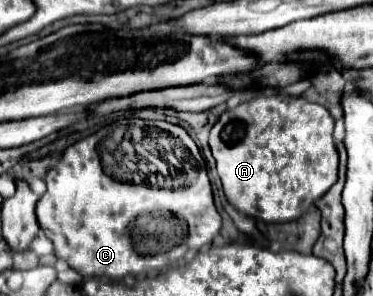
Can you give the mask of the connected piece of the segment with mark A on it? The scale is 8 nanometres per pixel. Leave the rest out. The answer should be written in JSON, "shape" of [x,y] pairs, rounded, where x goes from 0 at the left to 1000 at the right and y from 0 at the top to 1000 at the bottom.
{"shape":[[[753,307],[748,314],[700,314],[625,368],[609,368],[587,402],[582,416],[571,422],[566,436],[566,456],[560,456],[560,497],[566,497],[566,517],[582,544],[582,578],[587,578],[587,598],[592,598],[592,618],[598,618],[598,645],[609,659],[609,679],[635,699],[646,720],[678,733],[678,740],[700,740],[710,753],[769,753],[769,747],[791,747],[802,740],[861,659],[871,659],[871,645],[882,645],[882,632],[903,611],[903,557],[909,557],[909,524],[903,524],[903,503],[893,490],[893,395],[882,389],[882,375],[855,355],[855,348],[828,348],[823,334],[812,328],[769,328],[769,334],[753,334]]]}

